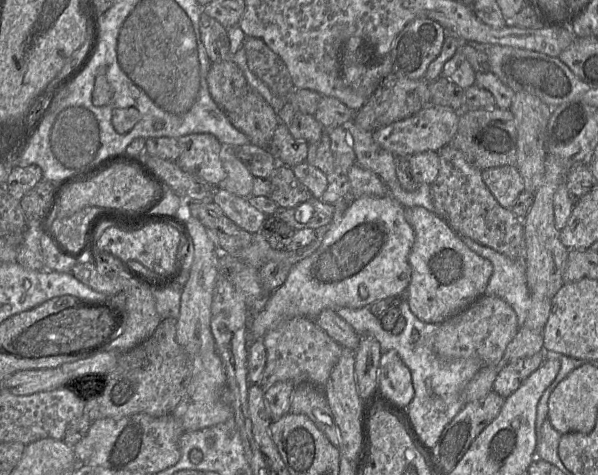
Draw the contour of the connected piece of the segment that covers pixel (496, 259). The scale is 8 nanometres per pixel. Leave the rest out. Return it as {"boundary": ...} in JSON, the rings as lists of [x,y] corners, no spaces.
{"boundary":[[[458,234],[458,236],[470,250],[489,260],[493,265],[493,273],[484,295],[496,296],[507,302],[517,315],[519,328],[523,327],[531,305],[524,256],[521,261],[513,261],[464,235]]]}

